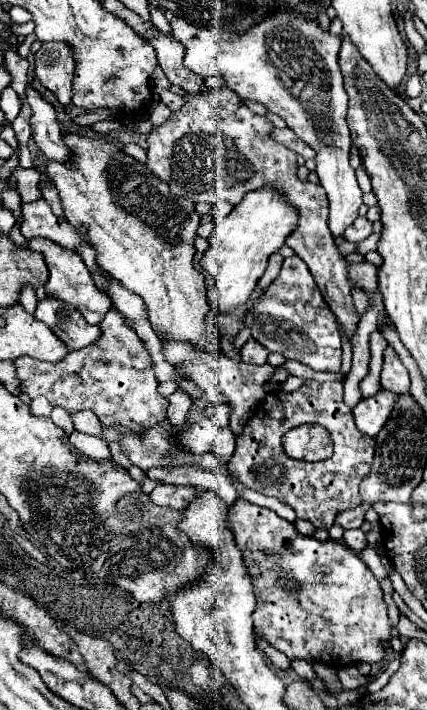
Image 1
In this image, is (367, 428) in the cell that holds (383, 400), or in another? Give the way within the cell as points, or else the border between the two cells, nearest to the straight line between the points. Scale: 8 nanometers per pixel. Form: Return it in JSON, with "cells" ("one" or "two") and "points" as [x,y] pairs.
{"cells":"one","points":[[381,412]]}

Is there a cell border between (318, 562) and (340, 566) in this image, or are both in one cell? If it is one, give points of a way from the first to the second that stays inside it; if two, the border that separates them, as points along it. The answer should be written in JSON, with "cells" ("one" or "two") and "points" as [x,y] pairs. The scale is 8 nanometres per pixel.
{"cells":"one","points":[[329,564]]}

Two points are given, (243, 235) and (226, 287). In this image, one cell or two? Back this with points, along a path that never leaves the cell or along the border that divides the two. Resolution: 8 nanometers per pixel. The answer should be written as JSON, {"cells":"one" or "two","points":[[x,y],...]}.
{"cells":"one","points":[[236,261]]}

